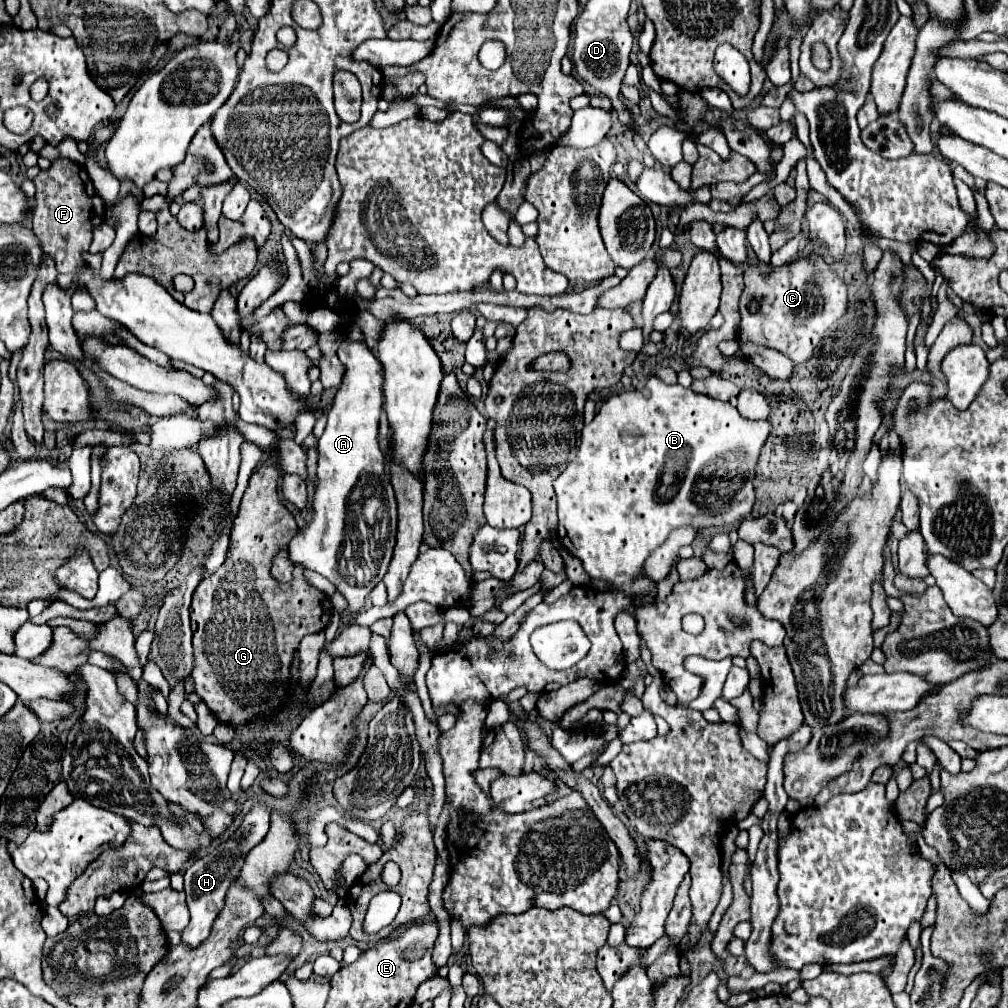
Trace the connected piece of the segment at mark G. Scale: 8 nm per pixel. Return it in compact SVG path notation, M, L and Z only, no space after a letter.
M269 454L269 466L261 466L249 480L243 494L239 514L233 520L231 542L227 560L219 570L207 576L193 594L191 604L191 628L193 628L193 650L195 650L195 670L191 674L195 682L195 692L209 706L219 724L241 728L253 720L269 716L273 710L281 710L287 702L291 688L291 662L303 636L325 630L329 624L333 606L331 600L311 588L303 578L303 568L295 566L293 580L289 584L279 584L271 578L271 560L287 542L297 534L297 524L291 512L281 504L277 494L279 468L275 454Z

